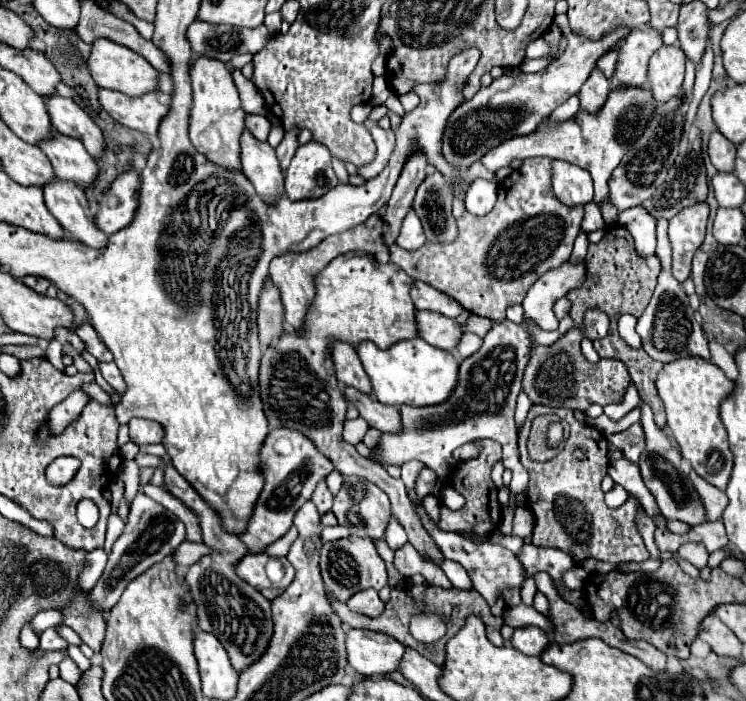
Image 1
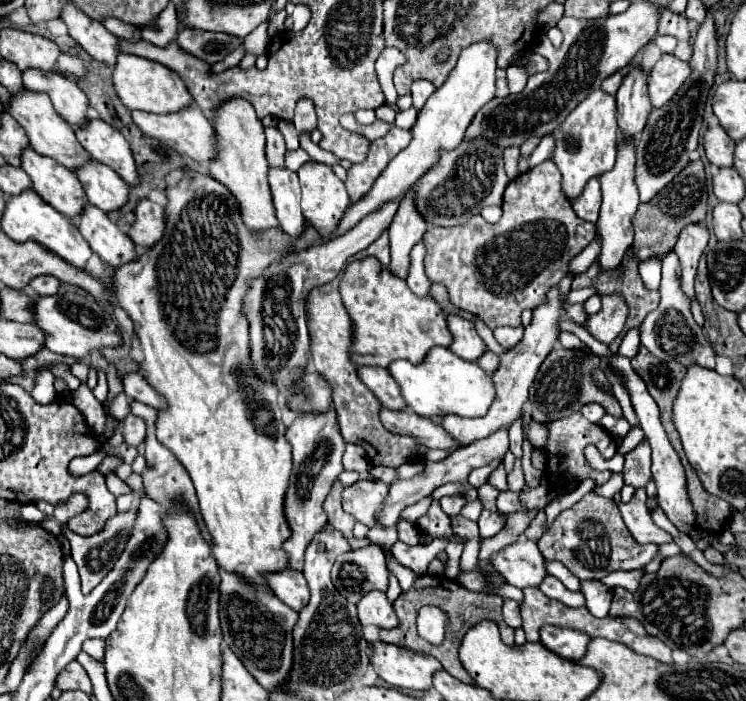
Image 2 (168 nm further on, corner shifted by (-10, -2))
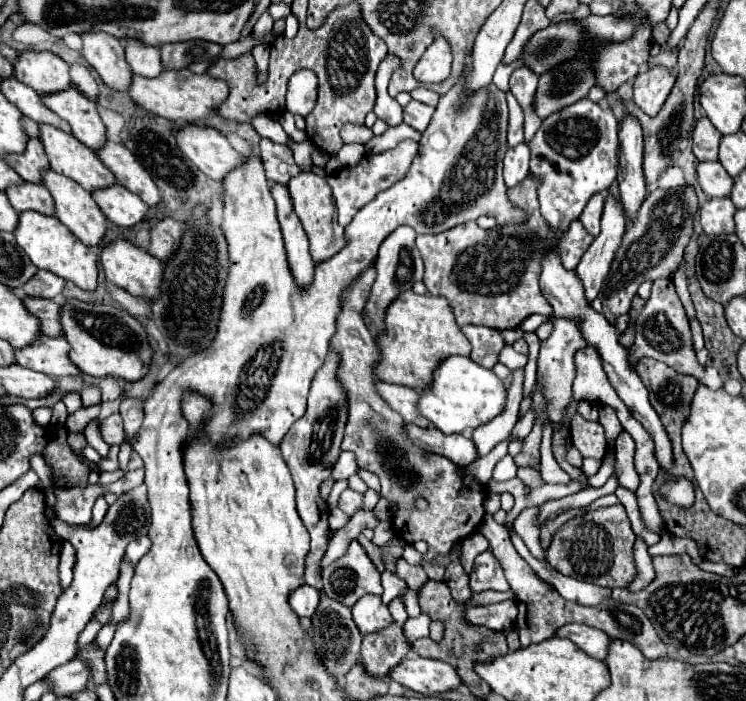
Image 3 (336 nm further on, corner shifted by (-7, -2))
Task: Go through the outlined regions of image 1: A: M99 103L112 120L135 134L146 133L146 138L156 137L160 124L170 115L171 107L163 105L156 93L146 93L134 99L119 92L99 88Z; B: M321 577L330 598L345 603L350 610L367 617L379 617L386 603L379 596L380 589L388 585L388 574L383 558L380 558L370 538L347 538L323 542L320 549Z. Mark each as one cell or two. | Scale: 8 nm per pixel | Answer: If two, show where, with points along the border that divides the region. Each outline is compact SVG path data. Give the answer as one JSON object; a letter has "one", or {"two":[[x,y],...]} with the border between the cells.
{"A":"one","B":{"two":[[378,592],[373,587],[363,588],[344,602]]}}

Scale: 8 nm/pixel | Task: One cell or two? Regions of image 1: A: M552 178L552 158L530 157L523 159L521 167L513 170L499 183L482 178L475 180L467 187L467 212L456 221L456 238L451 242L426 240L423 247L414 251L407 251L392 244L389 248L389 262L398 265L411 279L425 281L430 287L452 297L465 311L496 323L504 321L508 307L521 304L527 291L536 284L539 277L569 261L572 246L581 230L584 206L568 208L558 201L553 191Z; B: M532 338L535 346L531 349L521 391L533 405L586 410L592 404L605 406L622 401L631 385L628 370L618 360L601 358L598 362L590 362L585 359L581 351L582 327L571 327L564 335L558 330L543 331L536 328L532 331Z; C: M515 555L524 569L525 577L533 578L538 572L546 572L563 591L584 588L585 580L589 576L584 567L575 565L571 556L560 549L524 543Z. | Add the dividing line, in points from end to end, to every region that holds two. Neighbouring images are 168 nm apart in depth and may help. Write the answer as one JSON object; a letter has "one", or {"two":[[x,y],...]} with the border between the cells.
{"A":{"two":[[498,183],[496,185],[495,203],[485,214],[476,215],[472,212],[467,212]]},"B":{"two":[[561,336],[549,345],[535,345]]},"C":{"two":[[576,565],[569,568],[561,576],[561,582],[567,589]]}}

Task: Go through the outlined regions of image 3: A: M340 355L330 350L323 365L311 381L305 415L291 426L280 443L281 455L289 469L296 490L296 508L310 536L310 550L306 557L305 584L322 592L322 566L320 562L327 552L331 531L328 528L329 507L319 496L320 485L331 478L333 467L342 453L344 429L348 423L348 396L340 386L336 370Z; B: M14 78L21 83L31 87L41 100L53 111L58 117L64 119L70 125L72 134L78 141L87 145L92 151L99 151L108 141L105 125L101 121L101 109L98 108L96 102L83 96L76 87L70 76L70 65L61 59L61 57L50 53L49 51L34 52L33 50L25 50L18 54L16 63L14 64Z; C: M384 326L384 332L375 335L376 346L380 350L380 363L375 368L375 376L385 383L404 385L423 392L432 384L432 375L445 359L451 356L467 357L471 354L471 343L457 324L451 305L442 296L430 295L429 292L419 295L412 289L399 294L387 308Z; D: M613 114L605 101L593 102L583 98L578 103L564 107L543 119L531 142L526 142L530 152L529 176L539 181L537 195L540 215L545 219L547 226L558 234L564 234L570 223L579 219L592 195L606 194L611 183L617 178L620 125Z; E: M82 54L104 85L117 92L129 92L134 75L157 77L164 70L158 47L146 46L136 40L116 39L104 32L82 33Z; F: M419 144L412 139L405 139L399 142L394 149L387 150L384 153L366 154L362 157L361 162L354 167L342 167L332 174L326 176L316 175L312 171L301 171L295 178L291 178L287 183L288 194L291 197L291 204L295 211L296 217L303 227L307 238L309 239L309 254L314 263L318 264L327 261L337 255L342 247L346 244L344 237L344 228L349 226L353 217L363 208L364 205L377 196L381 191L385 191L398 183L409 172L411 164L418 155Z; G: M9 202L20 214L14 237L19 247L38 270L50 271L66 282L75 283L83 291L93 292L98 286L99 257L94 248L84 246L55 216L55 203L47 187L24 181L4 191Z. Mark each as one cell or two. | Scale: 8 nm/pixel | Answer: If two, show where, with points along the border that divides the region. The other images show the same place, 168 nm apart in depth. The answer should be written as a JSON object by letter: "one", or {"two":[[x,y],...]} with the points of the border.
{"A":"one","B":{"two":[[72,86],[56,92],[41,96]]},"C":"one","D":"one","E":{"two":[[121,41],[126,62],[134,74]]},"F":{"two":[[326,176],[327,184],[332,191],[335,202],[337,221],[343,228]]},"G":{"two":[[19,213],[24,210],[34,210],[41,214],[54,216]]}}

